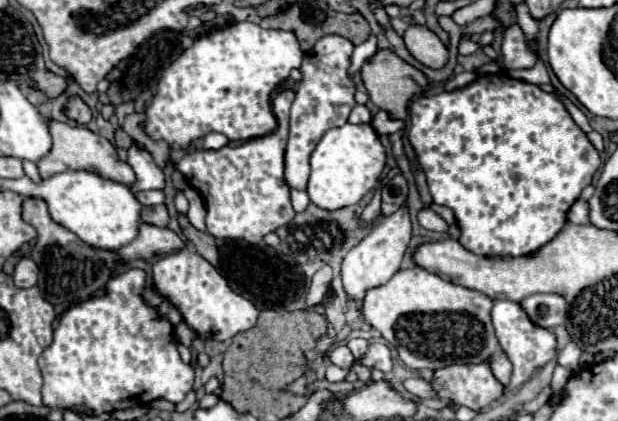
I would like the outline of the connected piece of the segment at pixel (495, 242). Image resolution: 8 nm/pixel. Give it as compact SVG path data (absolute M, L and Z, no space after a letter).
M505 72L481 74L465 88L417 98L409 112L409 142L427 176L433 202L453 210L461 230L459 242L485 258L519 258L551 242L567 224L569 208L601 166L599 152L557 96L509 78Z

